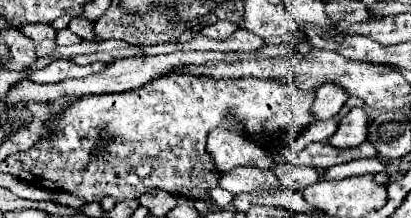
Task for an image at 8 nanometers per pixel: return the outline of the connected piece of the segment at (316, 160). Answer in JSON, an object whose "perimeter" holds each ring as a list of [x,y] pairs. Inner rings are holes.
{"perimeter":[[[313,142],[293,158],[293,164],[313,166],[313,168],[329,168],[333,164],[351,162],[357,158],[375,158],[375,156],[377,156],[377,150],[369,142],[363,142],[361,146],[351,148],[351,150],[339,150],[325,142]]]}

